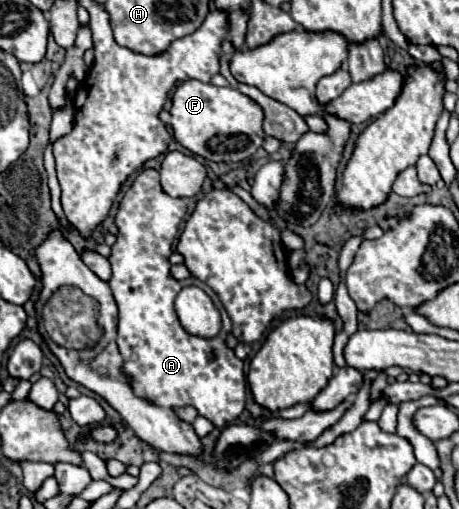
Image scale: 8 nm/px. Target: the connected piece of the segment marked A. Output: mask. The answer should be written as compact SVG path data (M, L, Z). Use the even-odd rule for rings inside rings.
M144 169L134 183L130 185L130 189L126 191L124 199L118 205L118 213L116 213L116 227L118 227L118 235L116 235L116 243L110 247L110 265L112 265L112 277L108 281L114 299L118 303L118 347L120 347L120 355L122 355L122 369L126 373L126 379L134 391L134 395L138 395L140 399L158 405L158 407L166 407L166 409L178 409L178 407L188 407L192 405L198 415L206 417L214 427L222 429L226 425L230 425L242 411L244 411L244 403L246 403L246 377L244 377L244 363L234 355L234 351L226 345L226 333L230 333L232 323L222 307L222 303L218 301L216 293L202 283L200 279L188 279L188 281L178 281L172 277L170 273L170 255L172 255L172 243L178 235L182 217L186 215L186 201L184 199L172 199L168 197L158 181L158 171L156 169ZM186 285L198 285L202 287L208 297L214 301L216 309L220 311L224 323L222 323L222 331L212 337L196 337L190 335L182 325L180 319L176 315L174 309L174 299L180 293L182 287ZM216 351L216 359L212 361L210 355Z

